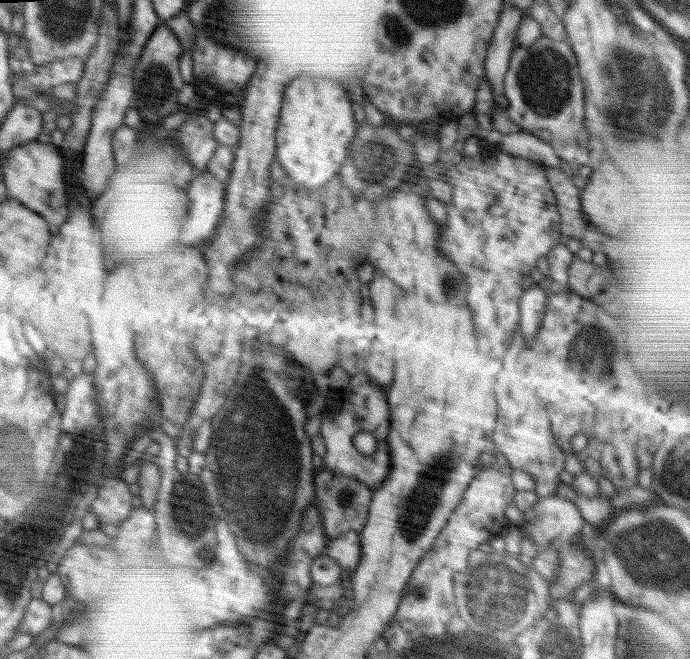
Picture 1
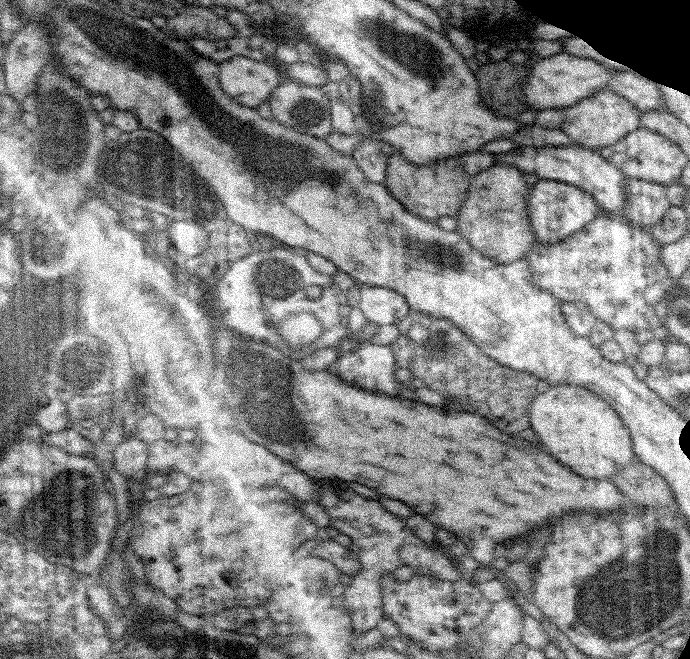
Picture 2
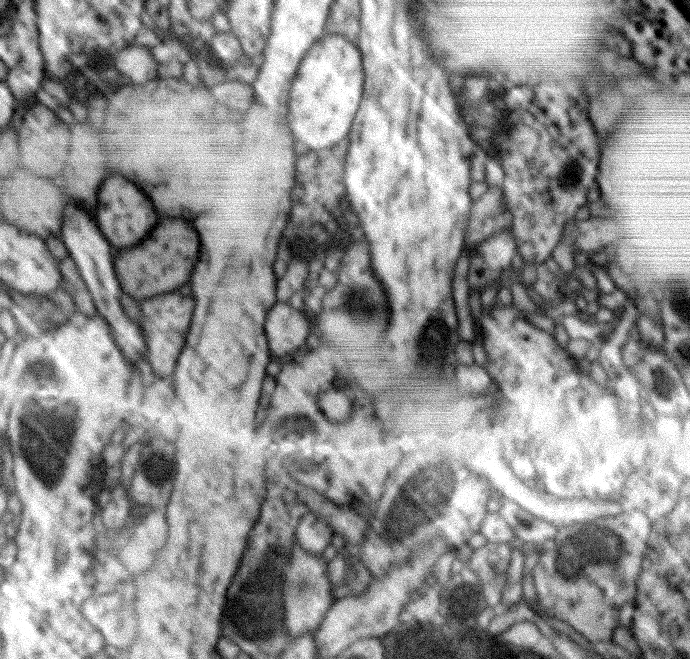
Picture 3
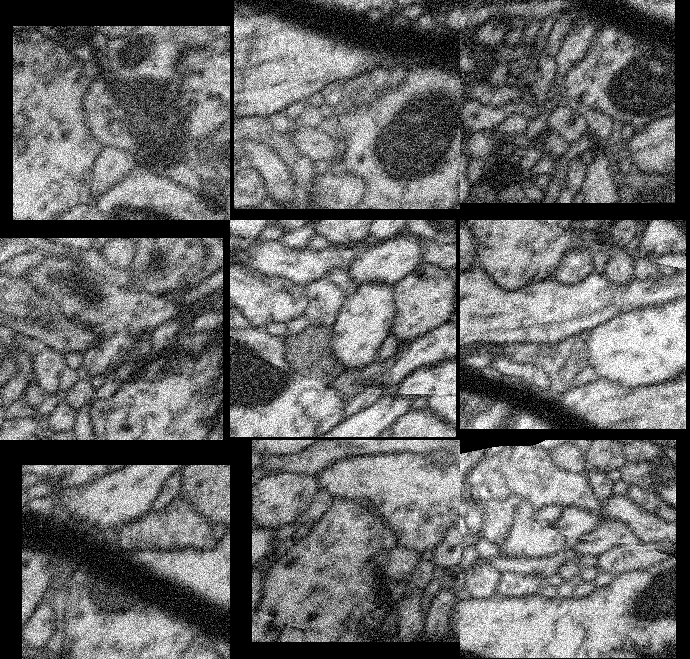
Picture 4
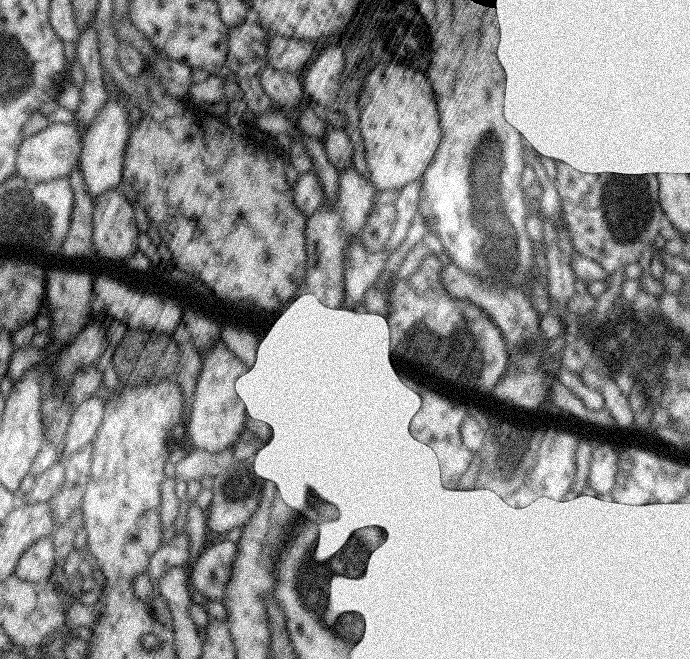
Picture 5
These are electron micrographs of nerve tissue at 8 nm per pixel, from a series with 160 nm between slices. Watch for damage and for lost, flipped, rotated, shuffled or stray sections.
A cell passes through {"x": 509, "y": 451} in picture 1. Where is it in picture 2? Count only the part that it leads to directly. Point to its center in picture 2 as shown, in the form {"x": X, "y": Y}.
{"x": 248, "y": 463}

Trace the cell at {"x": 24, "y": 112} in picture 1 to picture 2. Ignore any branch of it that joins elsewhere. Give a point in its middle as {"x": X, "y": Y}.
{"x": 664, "y": 122}

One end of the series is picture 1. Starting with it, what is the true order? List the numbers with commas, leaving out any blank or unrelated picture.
1, 2, 3, 4, 5

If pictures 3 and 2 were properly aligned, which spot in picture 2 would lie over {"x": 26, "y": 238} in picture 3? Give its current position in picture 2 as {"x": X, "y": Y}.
{"x": 560, "y": 106}

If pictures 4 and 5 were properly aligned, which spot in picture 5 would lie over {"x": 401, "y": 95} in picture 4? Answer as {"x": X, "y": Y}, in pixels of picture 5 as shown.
{"x": 314, "y": 612}

